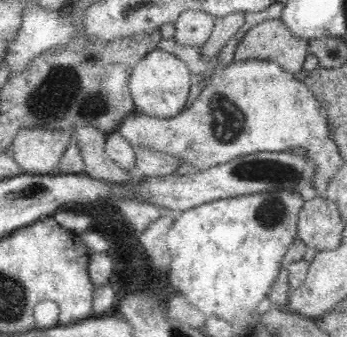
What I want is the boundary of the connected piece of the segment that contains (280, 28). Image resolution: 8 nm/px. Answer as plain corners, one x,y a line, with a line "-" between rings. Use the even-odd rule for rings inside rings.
280,18
264,20
242,37
233,61
275,61
282,70
296,75
303,69
309,55
309,43
308,39
296,37

